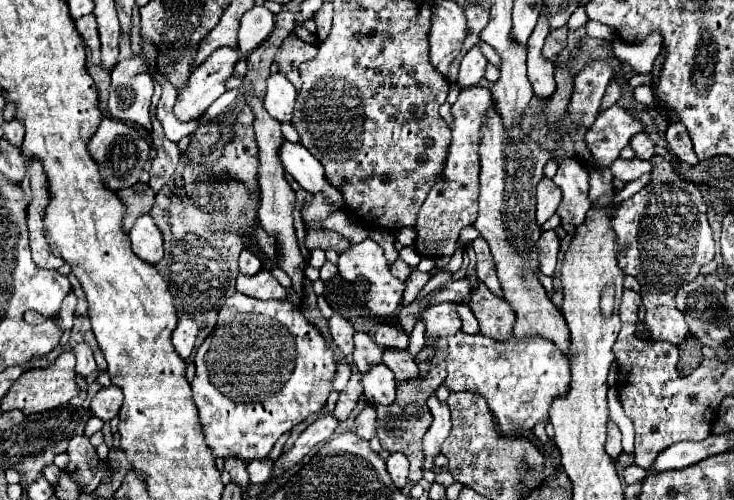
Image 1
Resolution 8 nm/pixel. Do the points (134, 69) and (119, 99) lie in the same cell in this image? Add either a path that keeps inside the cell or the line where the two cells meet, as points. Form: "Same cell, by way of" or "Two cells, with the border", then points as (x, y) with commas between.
Same cell, by way of (126, 81)

